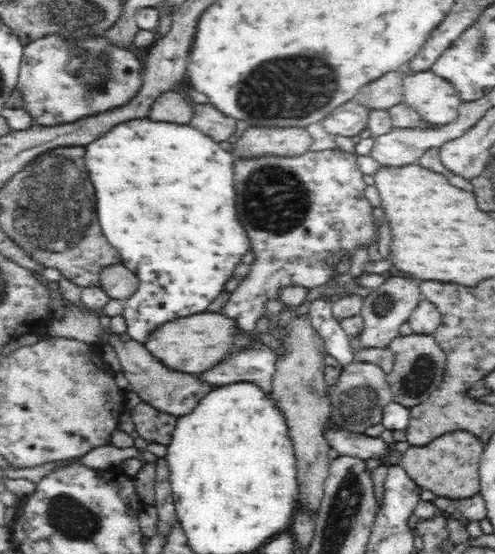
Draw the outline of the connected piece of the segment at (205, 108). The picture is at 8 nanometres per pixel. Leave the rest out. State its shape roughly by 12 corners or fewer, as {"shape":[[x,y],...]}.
{"shape":[[210,103],[189,125],[218,143],[237,133],[237,121]]}

